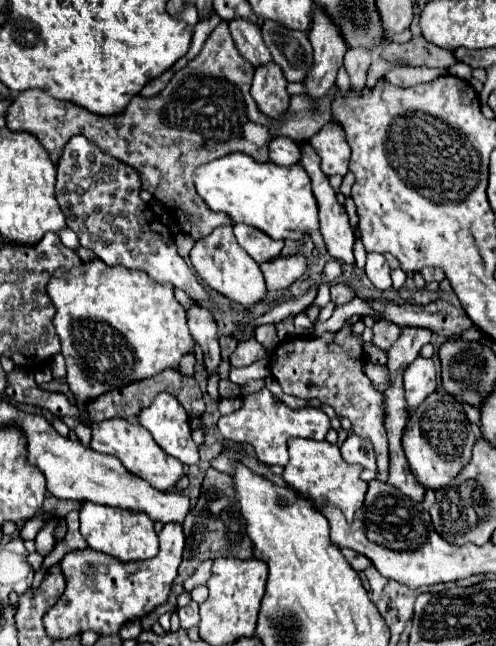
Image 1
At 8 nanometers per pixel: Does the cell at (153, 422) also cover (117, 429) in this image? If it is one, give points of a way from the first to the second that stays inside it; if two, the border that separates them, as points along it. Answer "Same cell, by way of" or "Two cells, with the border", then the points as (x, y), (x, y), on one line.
Two cells, with the border (136, 419), (150, 432), (155, 443), (167, 455), (178, 459), (182, 464), (185, 464), (185, 467)

